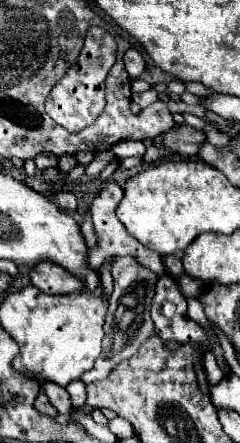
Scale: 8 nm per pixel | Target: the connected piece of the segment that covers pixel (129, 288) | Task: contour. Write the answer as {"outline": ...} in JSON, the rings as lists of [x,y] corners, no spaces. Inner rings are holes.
{"outline":[[[113,256],[111,258],[111,274],[113,274],[113,294],[109,298],[109,310],[107,310],[107,318],[105,318],[105,340],[103,340],[103,354],[97,358],[95,366],[83,374],[79,380],[85,384],[103,380],[109,376],[109,372],[121,362],[131,358],[137,348],[143,344],[143,340],[147,340],[153,332],[153,322],[149,318],[149,310],[151,310],[151,300],[155,296],[155,282],[157,282],[157,274],[151,272],[149,268],[135,264],[133,258],[121,258],[121,256]]]}

